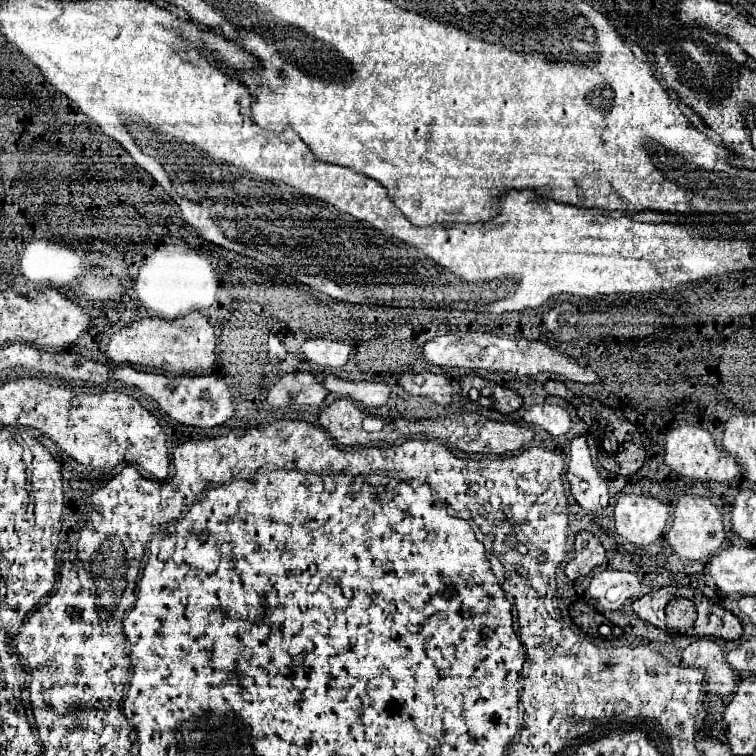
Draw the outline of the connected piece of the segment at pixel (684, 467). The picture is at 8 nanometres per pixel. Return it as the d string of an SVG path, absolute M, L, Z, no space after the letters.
M692 425L676 427L668 433L666 449L664 449L664 463L672 467L672 471L676 471L678 475L690 477L696 481L730 481L740 475L740 467L736 459L728 455L726 451L722 451L706 429L692 427Z

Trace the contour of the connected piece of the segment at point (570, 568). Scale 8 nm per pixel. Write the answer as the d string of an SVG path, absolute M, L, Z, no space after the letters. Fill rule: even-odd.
M582 531L576 535L574 557L566 565L566 575L570 579L578 579L582 575L588 575L602 561L604 561L604 547L600 545L598 537L588 531Z

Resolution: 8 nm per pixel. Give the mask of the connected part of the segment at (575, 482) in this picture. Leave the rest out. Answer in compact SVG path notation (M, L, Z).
M584 435L574 437L570 443L570 463L566 477L570 491L582 509L600 511L608 505L608 485L592 463Z

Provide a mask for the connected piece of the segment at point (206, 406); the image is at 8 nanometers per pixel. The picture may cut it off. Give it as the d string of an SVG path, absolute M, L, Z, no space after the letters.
M116 367L112 371L112 377L122 381L124 385L136 385L142 389L146 395L156 399L160 407L174 419L180 421L182 425L210 429L221 426L234 415L234 405L232 405L232 395L228 385L216 377L216 375L194 375L194 377L166 377L166 375L156 375L156 373L144 373L144 371L134 371L132 367Z

